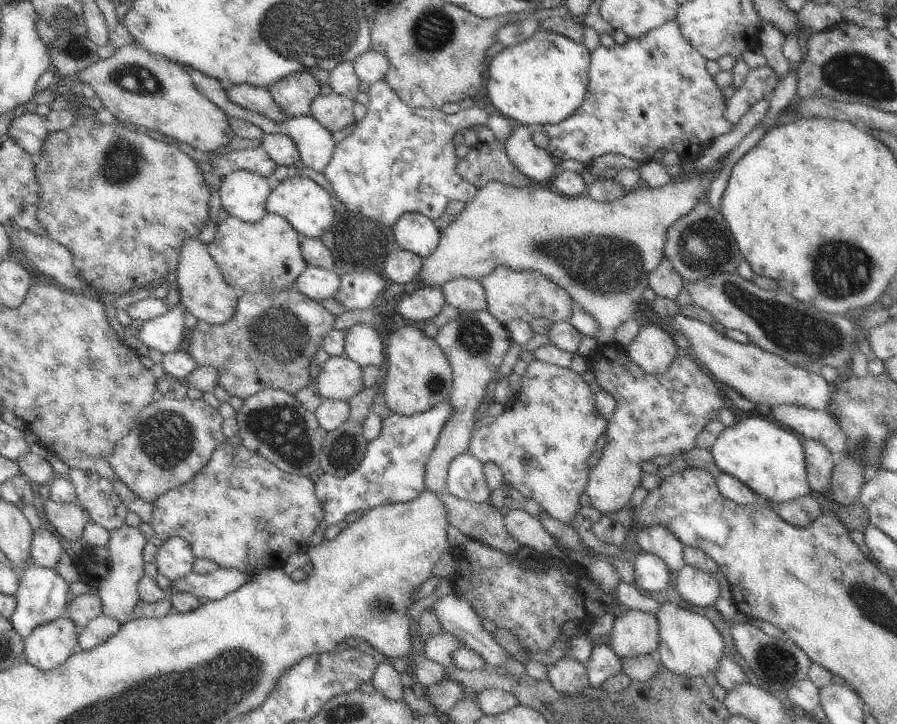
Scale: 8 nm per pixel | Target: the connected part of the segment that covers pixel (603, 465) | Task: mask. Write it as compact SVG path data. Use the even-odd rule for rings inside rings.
M616 342L597 344L594 351L584 356L588 370L594 375L594 380L612 394L617 403L616 411L608 424L604 435L601 457L594 468L588 473L588 483L585 494L591 501L592 508L602 515L614 513L626 508L634 490L641 485L642 462L654 460L656 456L678 455L696 448L696 439L702 428L717 419L720 410L728 405L728 400L718 385L718 382L689 353L681 352L664 374L646 374L638 368L629 357L626 348Z

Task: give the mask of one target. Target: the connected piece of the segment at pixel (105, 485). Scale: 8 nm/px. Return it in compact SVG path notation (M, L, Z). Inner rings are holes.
M72 469L67 477L74 485L76 501L88 511L92 521L110 532L125 524L129 510L115 489L115 482L82 469Z

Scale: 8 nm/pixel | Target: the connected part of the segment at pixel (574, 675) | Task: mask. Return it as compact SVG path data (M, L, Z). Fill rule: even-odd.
M568 656L549 668L547 678L559 693L582 694L584 689L589 688L586 666Z

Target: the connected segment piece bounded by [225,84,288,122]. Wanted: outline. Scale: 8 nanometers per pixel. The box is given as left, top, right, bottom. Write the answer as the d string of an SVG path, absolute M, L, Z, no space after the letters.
M227 84L225 93L230 102L244 107L249 111L268 117L270 120L274 120L274 122L284 122L288 120L284 111L272 98L268 87L255 87L254 85L246 84Z

